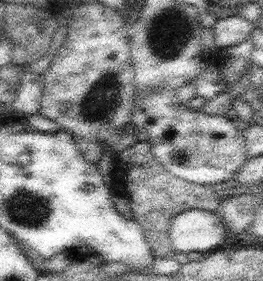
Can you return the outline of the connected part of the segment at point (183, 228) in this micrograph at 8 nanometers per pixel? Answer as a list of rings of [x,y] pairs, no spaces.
[[[189,209],[173,218],[169,237],[173,247],[181,253],[211,251],[223,245],[228,227],[216,212]]]

